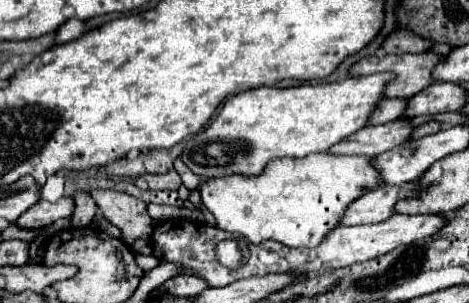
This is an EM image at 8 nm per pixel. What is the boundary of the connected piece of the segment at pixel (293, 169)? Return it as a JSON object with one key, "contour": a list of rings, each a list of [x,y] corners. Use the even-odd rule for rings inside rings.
{"contour":[[[311,154],[303,160],[273,160],[261,176],[225,176],[211,178],[199,186],[203,206],[215,216],[217,226],[227,232],[243,234],[249,242],[261,244],[265,240],[275,240],[287,246],[305,246],[315,248],[325,240],[329,232],[341,226],[343,214],[351,202],[371,192],[375,186],[381,186],[383,178],[379,176],[379,168],[373,166],[373,158],[367,156],[333,156],[333,154]]]}

